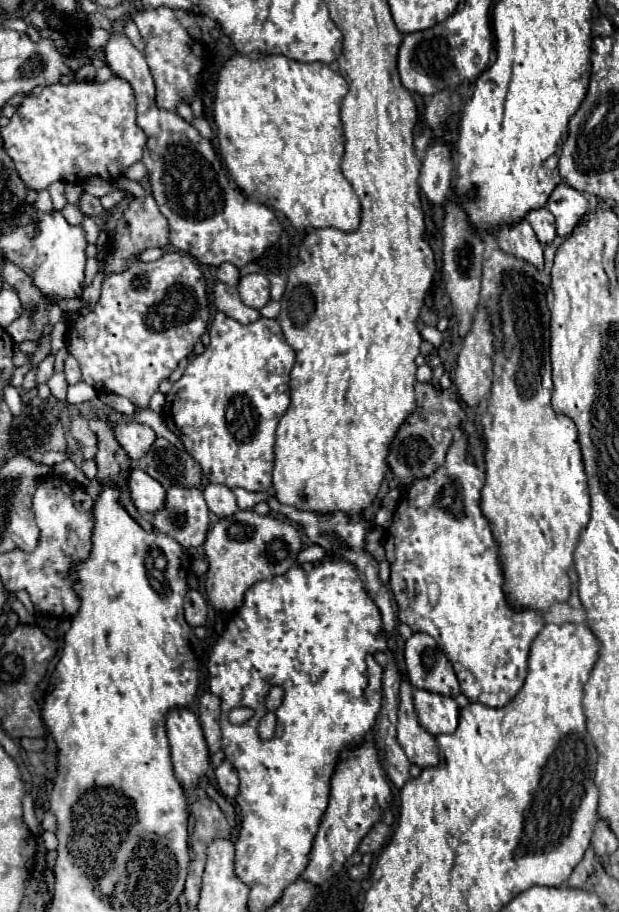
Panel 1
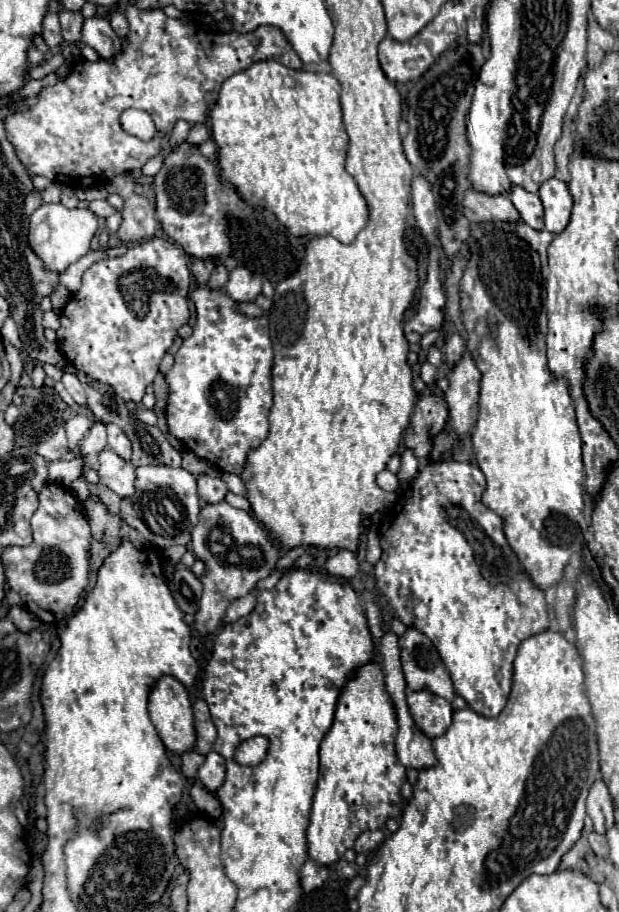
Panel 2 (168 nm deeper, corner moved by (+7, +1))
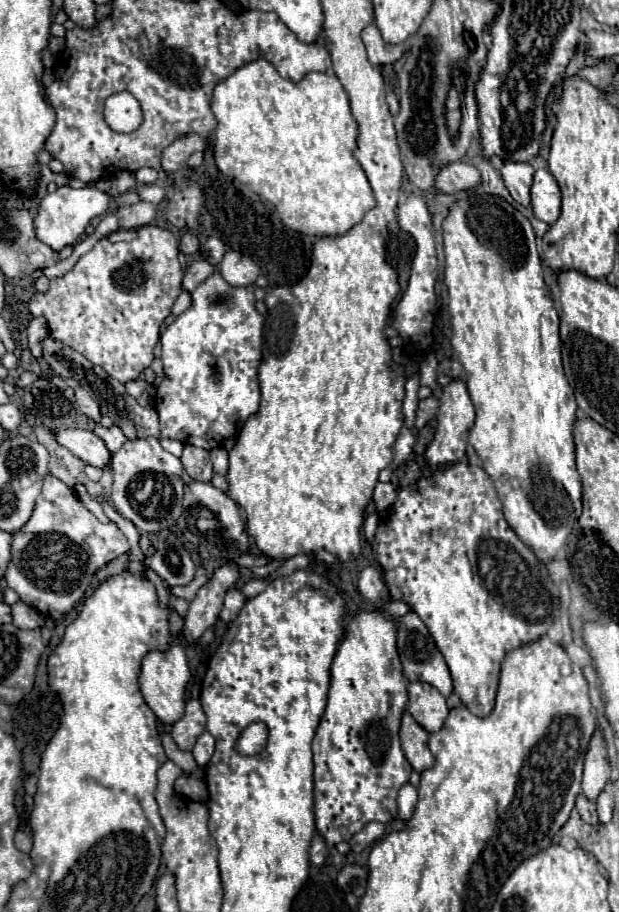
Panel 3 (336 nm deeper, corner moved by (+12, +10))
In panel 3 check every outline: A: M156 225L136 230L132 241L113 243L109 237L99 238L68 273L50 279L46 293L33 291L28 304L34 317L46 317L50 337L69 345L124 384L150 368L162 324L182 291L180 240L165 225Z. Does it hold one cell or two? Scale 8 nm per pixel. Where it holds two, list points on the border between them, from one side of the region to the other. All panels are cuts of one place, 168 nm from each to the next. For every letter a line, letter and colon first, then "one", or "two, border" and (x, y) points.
A: one

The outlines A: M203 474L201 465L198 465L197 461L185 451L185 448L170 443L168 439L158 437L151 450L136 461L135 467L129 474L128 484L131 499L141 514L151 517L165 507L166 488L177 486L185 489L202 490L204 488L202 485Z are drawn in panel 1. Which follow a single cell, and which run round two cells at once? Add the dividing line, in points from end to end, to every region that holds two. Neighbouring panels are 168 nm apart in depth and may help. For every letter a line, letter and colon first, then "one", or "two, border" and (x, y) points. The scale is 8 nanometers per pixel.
A: two, border (135, 467), (144, 470), (165, 488)

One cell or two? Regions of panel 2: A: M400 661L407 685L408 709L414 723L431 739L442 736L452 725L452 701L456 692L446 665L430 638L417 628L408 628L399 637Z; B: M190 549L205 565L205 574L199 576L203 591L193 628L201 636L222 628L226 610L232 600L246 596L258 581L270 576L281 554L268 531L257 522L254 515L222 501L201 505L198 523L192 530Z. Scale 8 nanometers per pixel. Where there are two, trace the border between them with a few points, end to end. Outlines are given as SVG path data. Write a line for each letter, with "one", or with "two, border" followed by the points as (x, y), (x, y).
A: two, border (408, 690), (427, 689), (445, 697), (450, 702)
B: one

